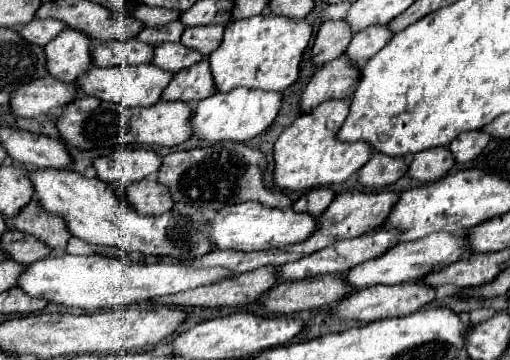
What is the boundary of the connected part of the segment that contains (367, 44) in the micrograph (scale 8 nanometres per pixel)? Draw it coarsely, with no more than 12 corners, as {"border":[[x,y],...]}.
{"border":[[388,26],[356,32],[346,54],[364,64],[384,48],[394,32]]}

